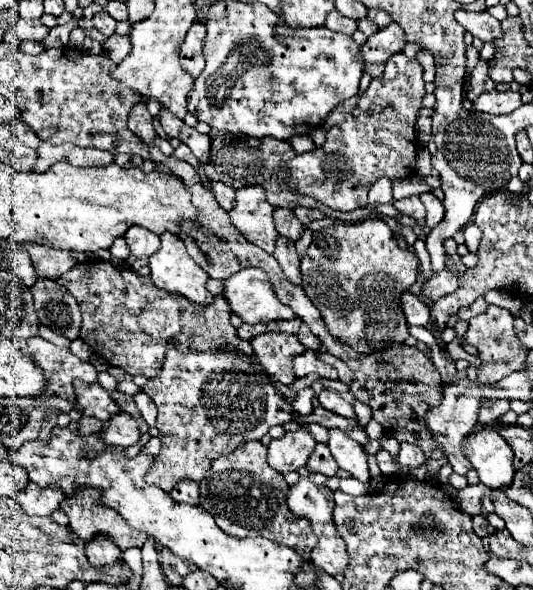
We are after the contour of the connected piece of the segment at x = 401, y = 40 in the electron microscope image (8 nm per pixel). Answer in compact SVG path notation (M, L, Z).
M393 22L387 28L375 32L367 38L367 42L361 46L361 60L363 60L363 72L371 78L381 78L387 60L401 52L405 48L405 32Z

